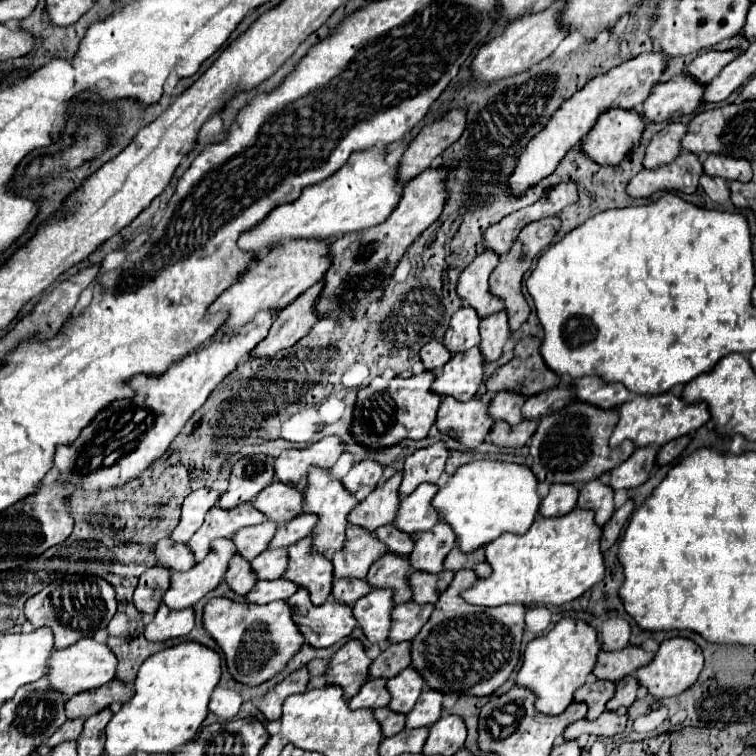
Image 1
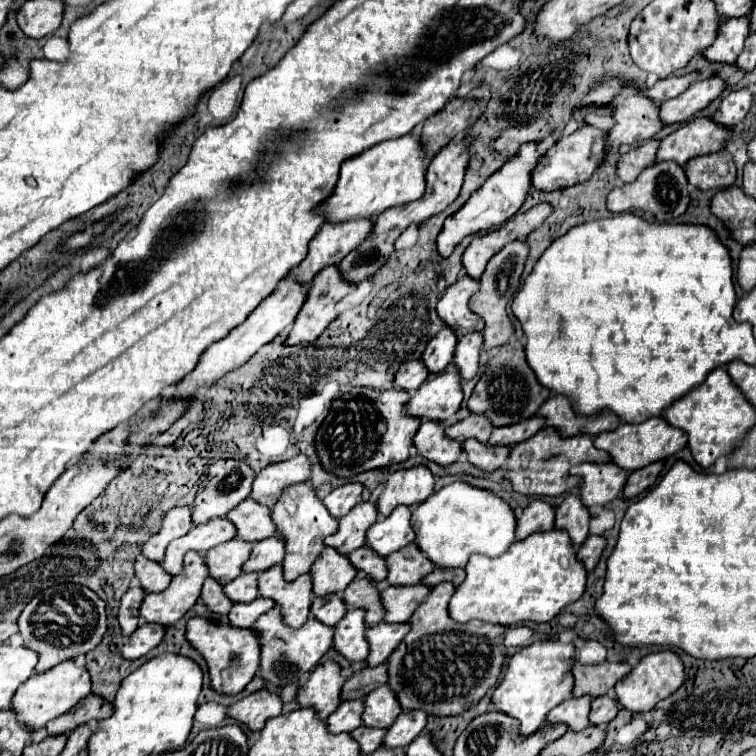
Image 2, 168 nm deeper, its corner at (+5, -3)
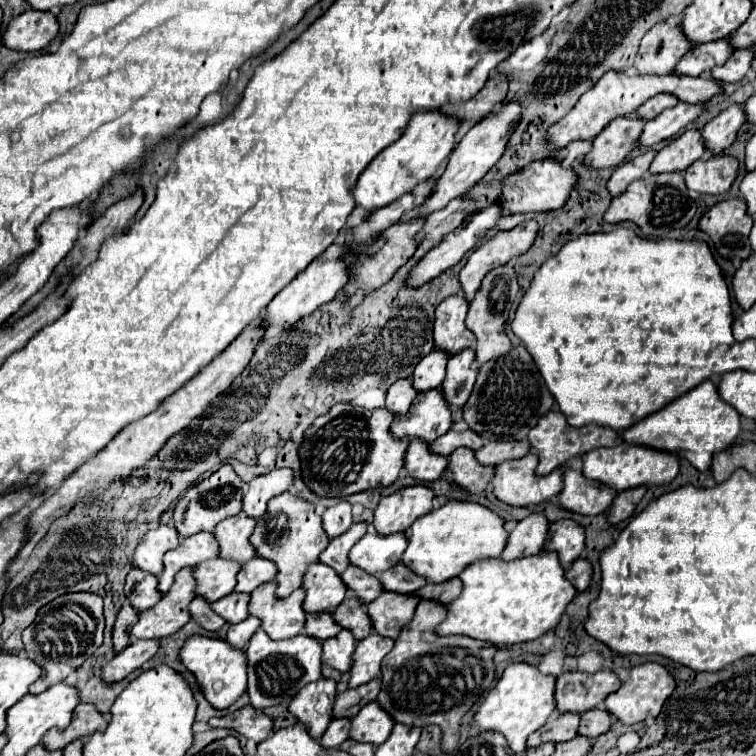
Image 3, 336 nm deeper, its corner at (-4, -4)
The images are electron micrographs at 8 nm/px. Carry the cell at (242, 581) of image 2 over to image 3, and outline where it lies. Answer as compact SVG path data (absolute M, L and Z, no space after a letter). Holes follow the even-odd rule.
M232 593L226 595L224 599L218 599L212 609L222 615L228 623L240 623L242 619L248 617L248 595L244 593Z

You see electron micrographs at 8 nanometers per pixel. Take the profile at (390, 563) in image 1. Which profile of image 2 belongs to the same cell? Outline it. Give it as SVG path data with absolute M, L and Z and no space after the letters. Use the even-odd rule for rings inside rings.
M355 578L347 590L341 594L347 608L361 608L365 610L365 624L375 626L383 620L383 608L379 606L379 590L371 586L367 578Z

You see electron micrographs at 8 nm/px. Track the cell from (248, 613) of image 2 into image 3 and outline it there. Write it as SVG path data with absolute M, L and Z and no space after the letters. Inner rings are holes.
M250 615L248 619L244 619L244 621L236 623L236 625L230 625L226 639L228 639L228 643L232 643L234 647L246 647L248 641L250 641L250 637L252 637L258 629L260 629L260 619L252 619L252 615Z

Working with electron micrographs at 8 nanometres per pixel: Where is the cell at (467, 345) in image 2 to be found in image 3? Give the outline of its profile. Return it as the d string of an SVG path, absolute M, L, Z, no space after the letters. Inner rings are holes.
M474 349L460 351L460 355L450 355L448 359L446 379L440 387L452 409L462 407L472 393L472 387L476 383L476 369L472 367L474 361L476 361Z

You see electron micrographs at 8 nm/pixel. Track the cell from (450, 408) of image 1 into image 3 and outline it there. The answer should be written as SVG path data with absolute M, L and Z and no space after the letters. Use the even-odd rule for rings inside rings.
M412 439L404 459L404 467L408 469L408 473L420 481L436 481L448 469L448 459L432 455L428 447L428 443L416 443L416 439Z

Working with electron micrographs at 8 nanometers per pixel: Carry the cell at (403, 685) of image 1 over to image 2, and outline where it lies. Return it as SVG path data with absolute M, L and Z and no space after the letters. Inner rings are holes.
M387 684L375 688L365 700L365 710L361 714L361 720L365 726L371 728L389 728L399 712L399 702L395 702L395 694L387 690Z

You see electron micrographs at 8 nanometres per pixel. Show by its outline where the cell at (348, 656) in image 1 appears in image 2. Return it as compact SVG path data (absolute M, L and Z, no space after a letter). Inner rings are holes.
M327 660L317 666L309 674L309 680L299 688L297 702L301 708L313 708L321 720L327 720L327 716L333 714L341 704L339 694L343 684L345 678L341 676L341 668Z

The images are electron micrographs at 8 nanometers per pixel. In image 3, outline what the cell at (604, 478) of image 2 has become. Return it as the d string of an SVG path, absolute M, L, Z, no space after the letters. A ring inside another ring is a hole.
M568 469L564 471L564 489L558 495L558 505L582 515L600 515L608 511L614 495L616 491L610 487L600 487L600 483L584 479L580 471Z

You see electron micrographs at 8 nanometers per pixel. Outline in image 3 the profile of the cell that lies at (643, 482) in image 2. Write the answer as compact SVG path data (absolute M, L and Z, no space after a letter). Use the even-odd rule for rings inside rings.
M632 487L632 491L620 491L614 497L612 509L608 513L608 521L614 525L628 519L634 513L638 501L644 497L644 493L646 493L646 487Z

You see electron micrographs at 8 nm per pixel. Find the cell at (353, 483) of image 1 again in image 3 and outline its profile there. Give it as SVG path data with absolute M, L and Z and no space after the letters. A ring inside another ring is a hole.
M340 499L336 505L332 505L324 511L322 521L324 521L324 531L330 537L342 535L352 525L352 505L346 499Z

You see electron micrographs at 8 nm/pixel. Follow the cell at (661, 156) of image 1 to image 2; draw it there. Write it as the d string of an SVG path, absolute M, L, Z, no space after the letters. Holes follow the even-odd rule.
M647 140L639 144L637 148L631 148L627 154L623 154L617 162L617 176L621 182L633 182L639 172L651 164L655 164L655 152L659 148L659 140Z

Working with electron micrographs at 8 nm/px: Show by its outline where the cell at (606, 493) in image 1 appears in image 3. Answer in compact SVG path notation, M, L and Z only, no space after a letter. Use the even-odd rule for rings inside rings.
M560 519L550 525L550 535L546 543L546 551L556 551L560 563L568 569L574 559L580 557L586 545L584 527L572 519Z

